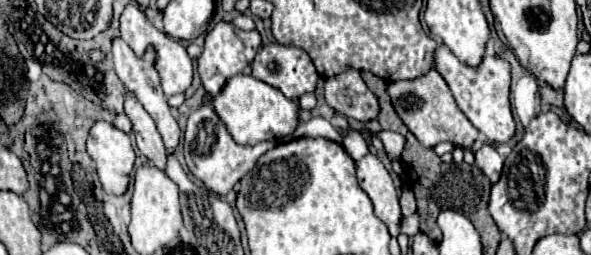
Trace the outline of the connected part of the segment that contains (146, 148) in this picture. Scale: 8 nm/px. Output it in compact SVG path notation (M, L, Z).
M126 91L124 113L132 121L132 131L136 135L138 149L148 157L150 163L154 163L158 169L164 169L164 165L166 165L166 153L164 153L162 137L160 137L160 133L156 129L156 123L144 111L144 107L136 101L136 95L132 91Z

